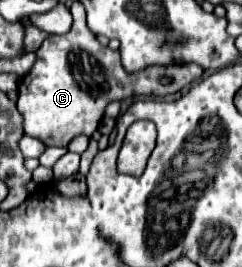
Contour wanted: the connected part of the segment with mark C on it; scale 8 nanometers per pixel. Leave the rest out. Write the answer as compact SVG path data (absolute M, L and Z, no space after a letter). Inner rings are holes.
M88 30L88 40L86 34L84 36L74 36L68 34L68 38L62 36L48 36L42 46L36 50L36 64L32 66L32 70L24 76L22 80L22 88L18 88L18 110L24 116L24 132L28 136L34 136L38 140L42 140L46 146L68 146L68 142L80 134L90 136L102 116L104 110L110 102L116 100L124 100L130 96L140 96L140 94L148 94L148 96L166 96L166 94L174 94L180 92L184 86L192 84L192 80L198 80L204 70L198 64L166 64L166 66L148 66L140 72L126 72L120 60L120 52L118 50L110 50L108 46L104 46L98 42L98 38ZM160 76L170 76L172 84L162 86L158 82Z

